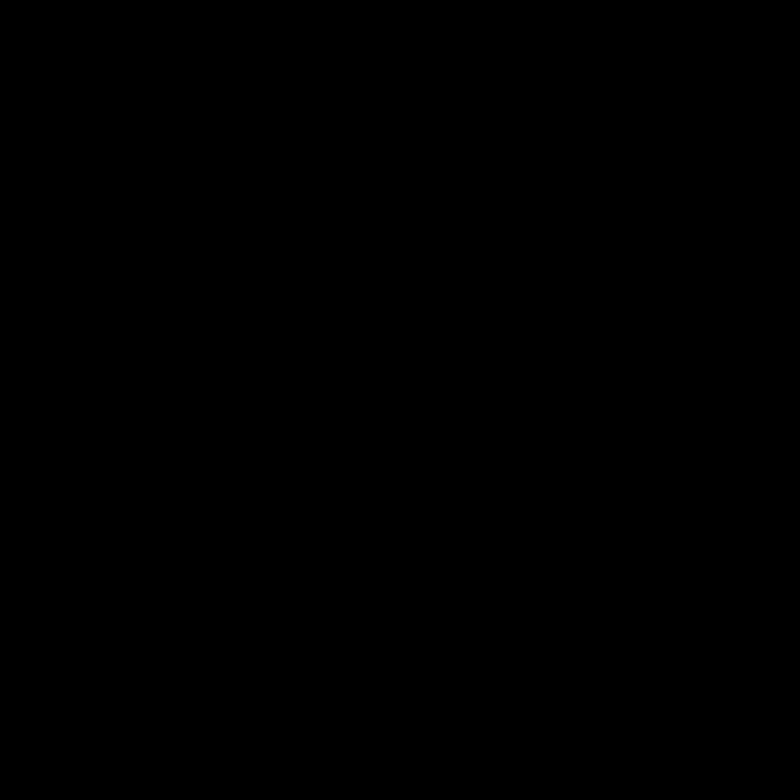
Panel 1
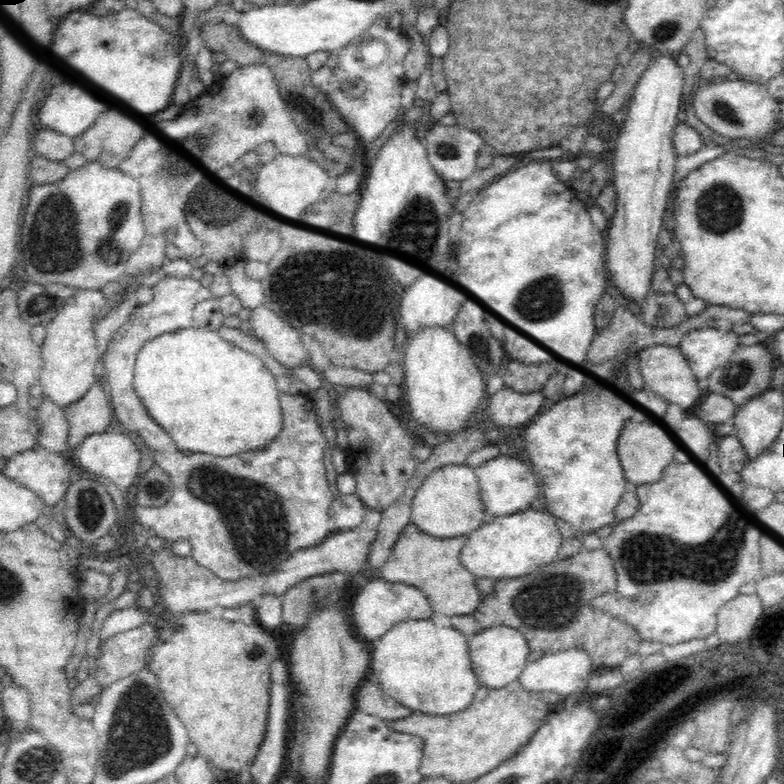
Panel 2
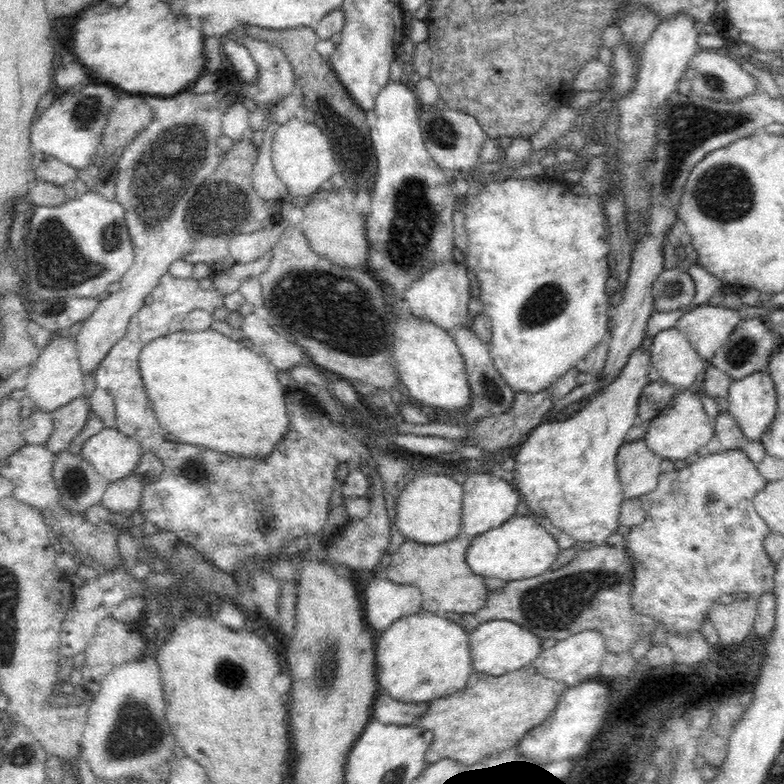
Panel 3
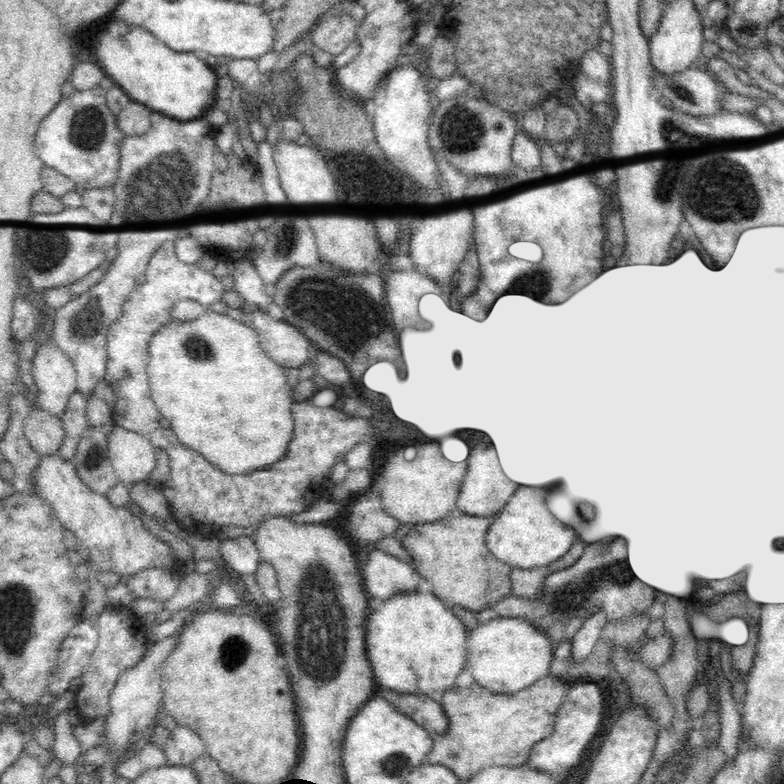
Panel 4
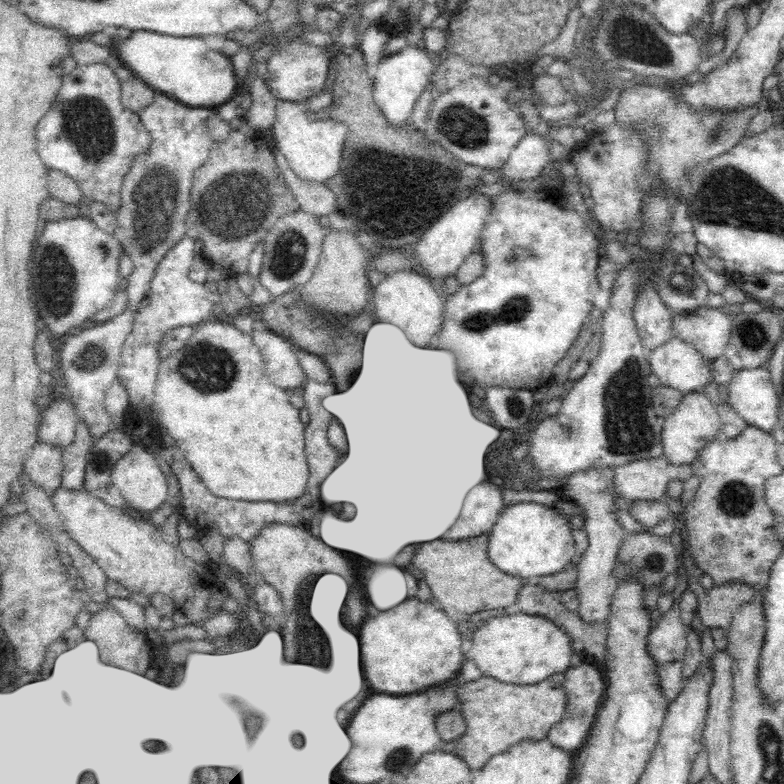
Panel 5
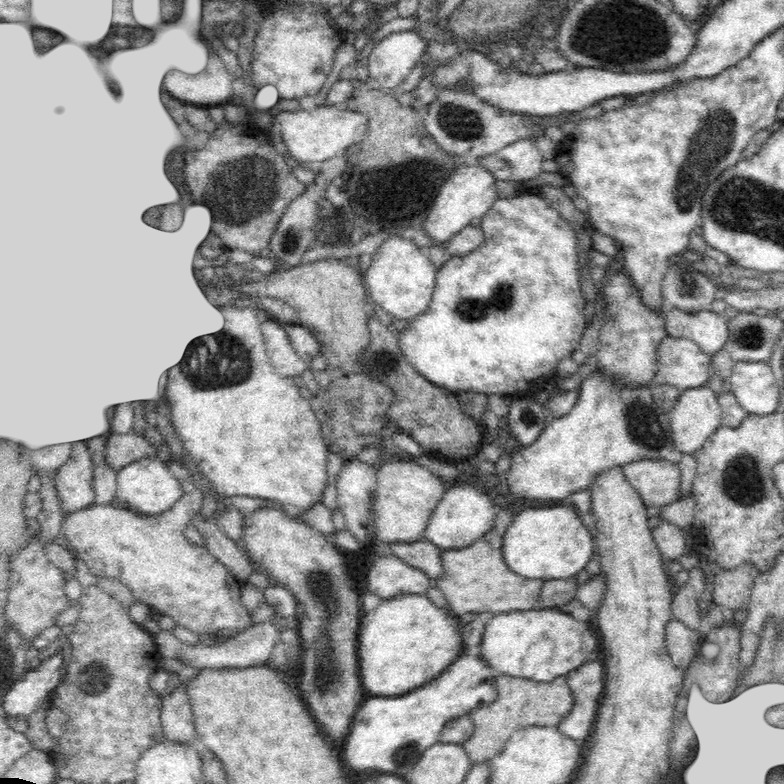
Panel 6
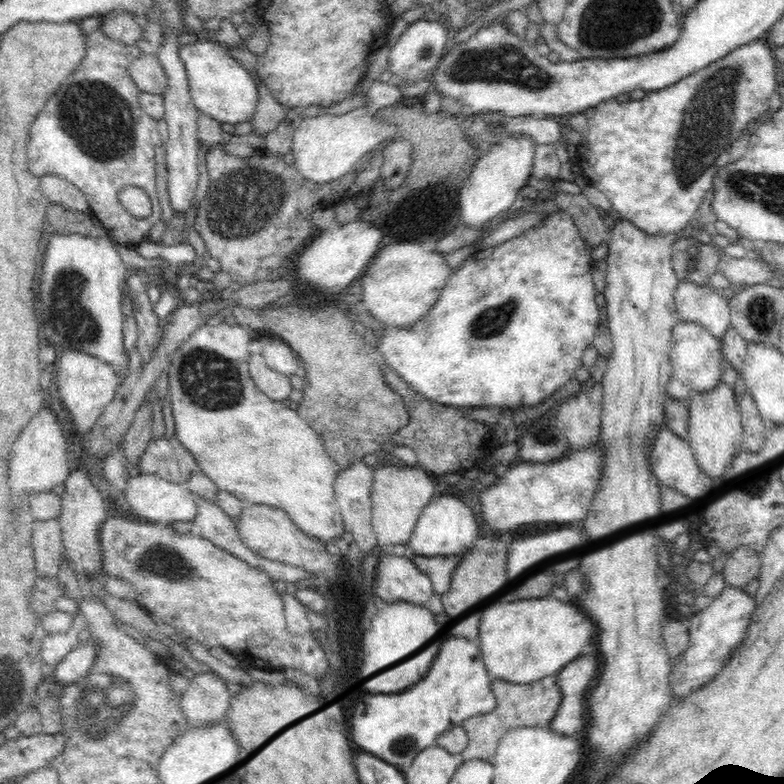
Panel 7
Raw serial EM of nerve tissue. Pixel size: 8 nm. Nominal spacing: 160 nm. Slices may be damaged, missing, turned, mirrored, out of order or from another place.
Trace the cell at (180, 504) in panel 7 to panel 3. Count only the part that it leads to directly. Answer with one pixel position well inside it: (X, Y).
(115, 455)

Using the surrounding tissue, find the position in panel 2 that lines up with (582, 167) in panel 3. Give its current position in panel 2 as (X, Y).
(583, 174)

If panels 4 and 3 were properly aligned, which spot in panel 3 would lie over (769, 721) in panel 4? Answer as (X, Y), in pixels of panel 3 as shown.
(779, 712)

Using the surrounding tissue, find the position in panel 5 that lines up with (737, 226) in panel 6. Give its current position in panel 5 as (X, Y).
(733, 217)

